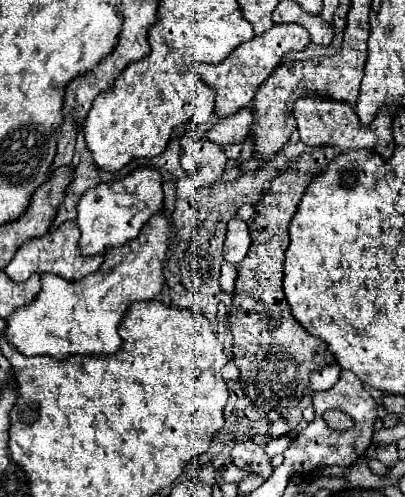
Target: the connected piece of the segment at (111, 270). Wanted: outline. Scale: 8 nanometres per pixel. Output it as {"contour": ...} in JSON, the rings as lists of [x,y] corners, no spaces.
{"contour":[[[160,210],[142,232],[122,246],[104,254],[100,270],[82,280],[64,280],[56,274],[42,274],[38,296],[8,318],[6,334],[26,356],[50,354],[64,360],[68,354],[110,354],[122,346],[118,324],[132,302],[152,300],[164,286],[164,258],[174,240],[174,224]]]}

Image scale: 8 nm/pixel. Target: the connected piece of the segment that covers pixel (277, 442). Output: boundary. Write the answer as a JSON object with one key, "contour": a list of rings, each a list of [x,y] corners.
{"contour":[[[284,434],[284,436],[280,436],[280,438],[272,438],[272,440],[268,440],[268,444],[266,444],[266,452],[268,452],[270,456],[282,454],[282,452],[290,446],[290,442],[292,442],[292,438],[290,438],[288,434]]]}

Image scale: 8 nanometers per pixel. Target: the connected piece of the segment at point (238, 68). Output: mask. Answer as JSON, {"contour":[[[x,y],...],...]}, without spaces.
{"contour":[[[274,24],[268,32],[254,36],[248,42],[242,42],[226,60],[218,64],[198,64],[194,70],[202,76],[202,80],[216,90],[216,114],[220,118],[238,112],[248,106],[256,94],[256,88],[274,72],[280,64],[280,58],[288,50],[304,50],[310,44],[308,30],[300,24]]]}

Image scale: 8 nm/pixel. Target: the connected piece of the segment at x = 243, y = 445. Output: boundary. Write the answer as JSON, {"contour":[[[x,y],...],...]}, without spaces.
{"contour":[[[254,440],[238,442],[232,448],[232,464],[240,466],[244,470],[254,470],[264,479],[267,479],[273,472],[270,456]]]}

